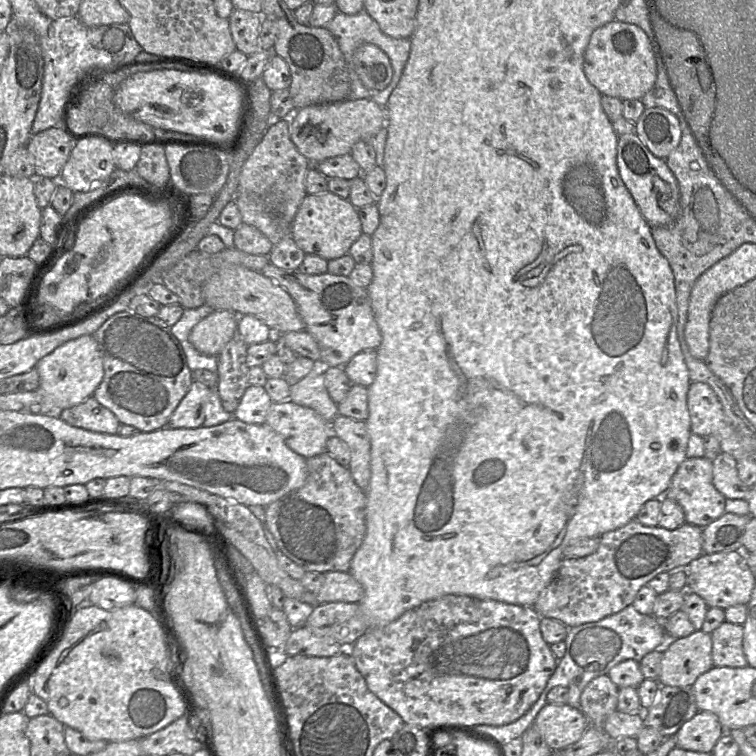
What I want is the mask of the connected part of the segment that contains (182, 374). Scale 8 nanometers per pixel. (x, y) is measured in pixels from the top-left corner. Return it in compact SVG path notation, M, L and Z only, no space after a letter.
M128 309L108 318L93 333L93 337L98 344L104 368L103 379L93 397L113 412L120 423L131 425L141 432L166 427L193 382L184 350L171 328L157 316L145 317Z

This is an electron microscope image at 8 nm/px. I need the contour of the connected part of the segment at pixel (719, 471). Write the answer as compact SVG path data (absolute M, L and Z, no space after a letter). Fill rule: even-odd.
M720 451L712 458L713 484L725 497L748 500L750 488L739 478L736 459L729 453Z

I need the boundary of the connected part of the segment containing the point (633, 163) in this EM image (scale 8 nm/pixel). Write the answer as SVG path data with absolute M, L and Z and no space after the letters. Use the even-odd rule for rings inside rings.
M635 133L619 135L616 158L620 177L650 227L673 223L679 214L679 187L665 159L654 156Z

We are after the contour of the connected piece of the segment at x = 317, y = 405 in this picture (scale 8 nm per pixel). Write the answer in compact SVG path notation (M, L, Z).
M320 366L298 382L291 383L289 400L314 410L326 421L332 421L339 414L337 404L327 392L324 369Z

